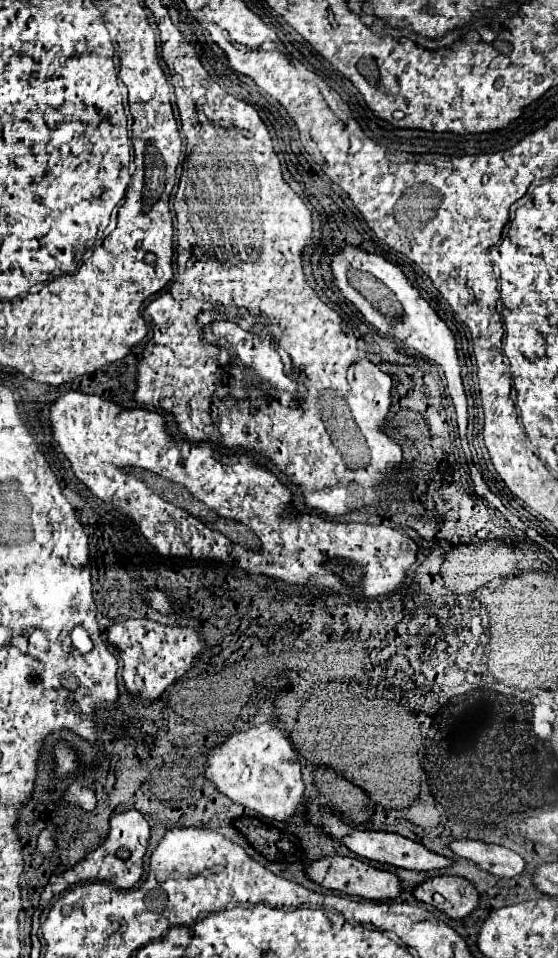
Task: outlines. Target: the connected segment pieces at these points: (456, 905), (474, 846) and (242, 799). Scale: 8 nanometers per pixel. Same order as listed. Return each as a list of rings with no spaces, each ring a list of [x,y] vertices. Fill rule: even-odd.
[[[430,877],[422,881],[418,887],[414,887],[412,895],[416,901],[428,903],[442,913],[446,913],[452,919],[462,919],[466,917],[474,907],[476,907],[476,889],[468,885],[462,877]]]
[[[460,839],[452,841],[448,847],[454,851],[454,855],[468,859],[482,871],[488,871],[498,877],[516,877],[526,867],[526,861],[520,855],[500,845],[486,845],[482,841]]]
[[[272,723],[252,727],[244,733],[230,735],[226,743],[206,751],[204,777],[234,803],[248,807],[266,819],[286,821],[304,805],[304,783],[300,761],[288,739]]]

